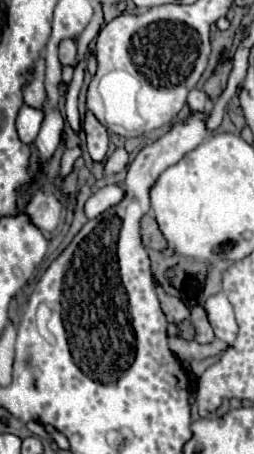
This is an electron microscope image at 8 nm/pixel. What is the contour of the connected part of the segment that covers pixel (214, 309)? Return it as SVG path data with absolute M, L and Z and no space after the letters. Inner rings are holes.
M217 292L217 294L209 296L203 302L203 308L207 310L207 318L209 318L209 324L213 326L215 336L219 340L231 344L237 338L237 322L235 322L233 308L231 308L229 300L225 298L225 294Z

